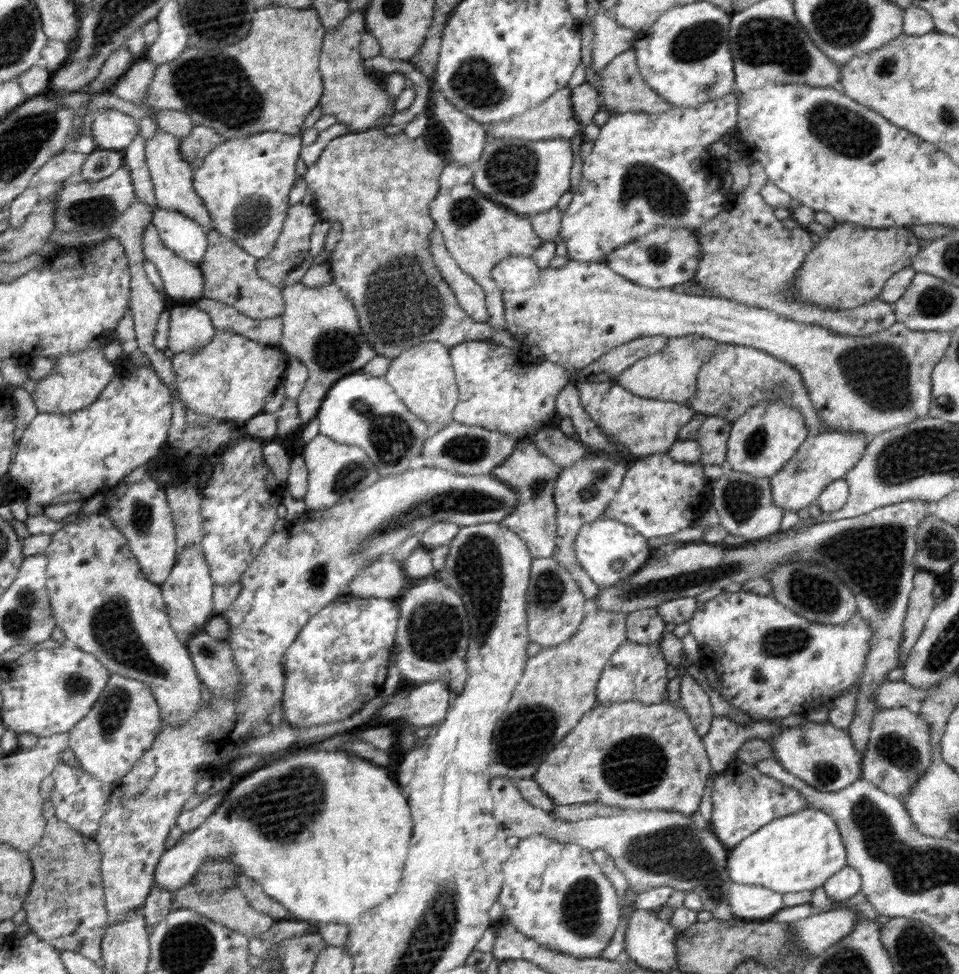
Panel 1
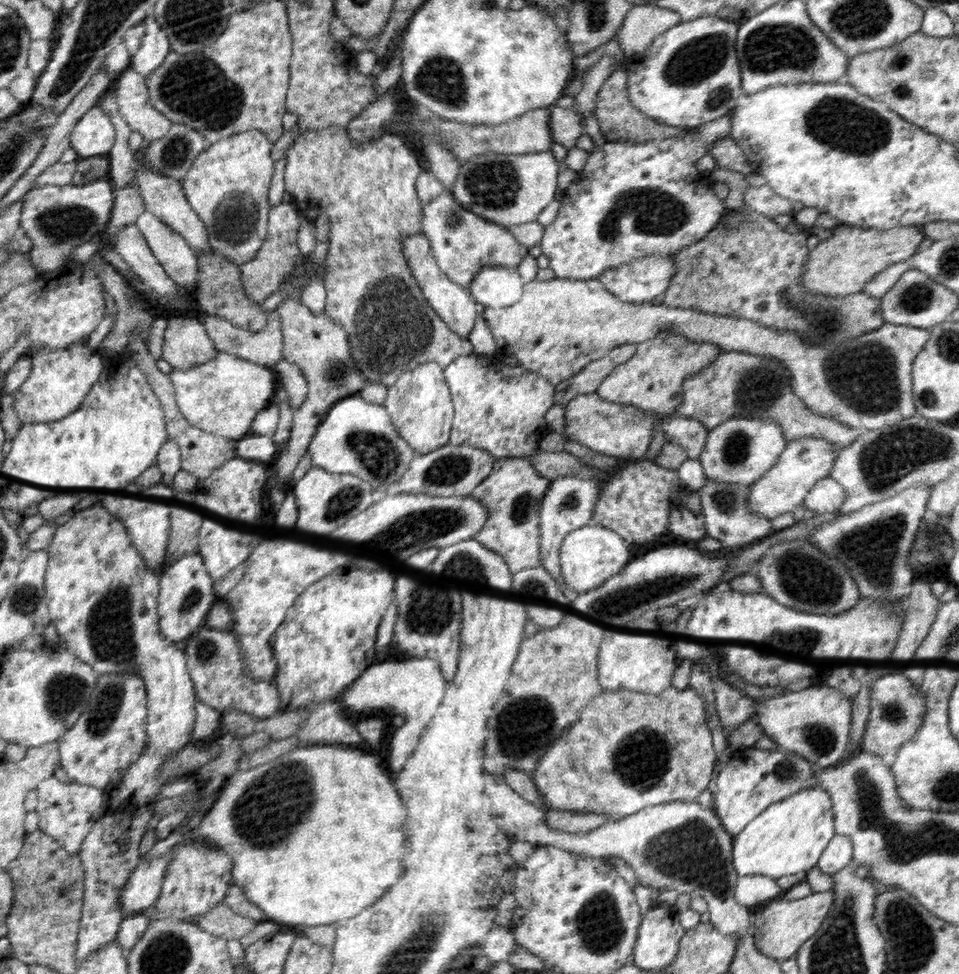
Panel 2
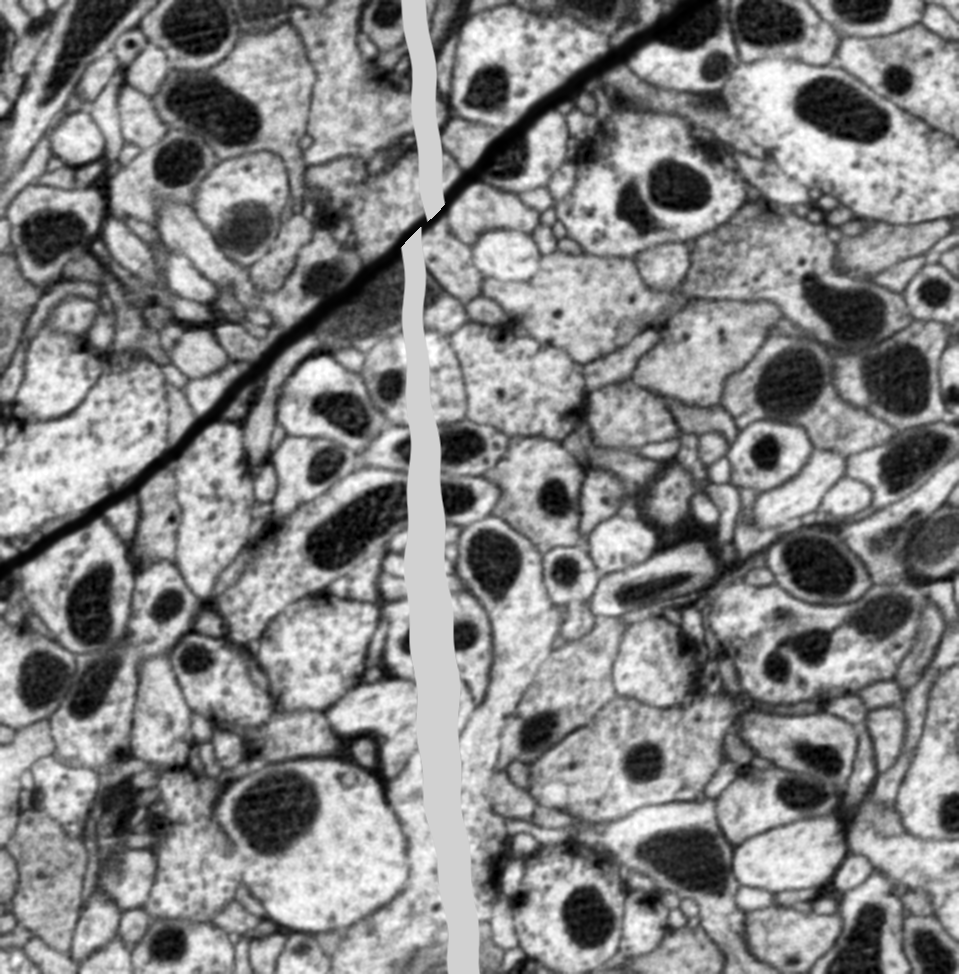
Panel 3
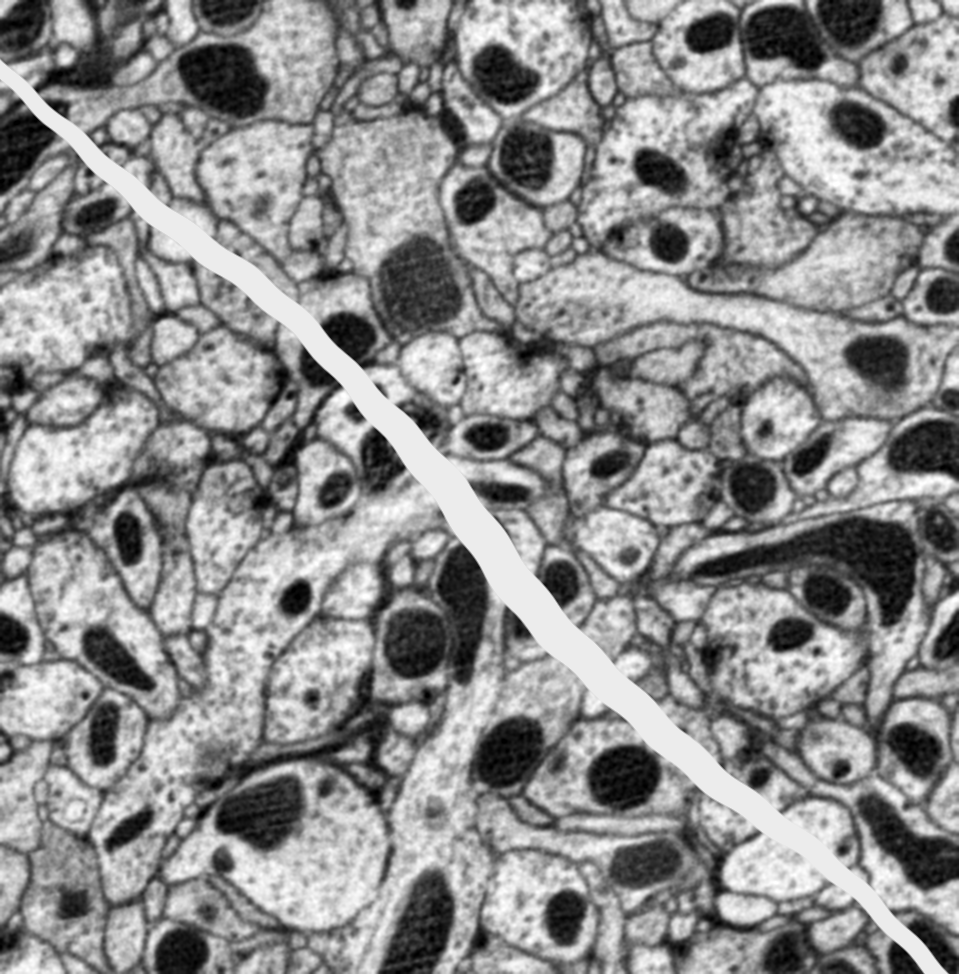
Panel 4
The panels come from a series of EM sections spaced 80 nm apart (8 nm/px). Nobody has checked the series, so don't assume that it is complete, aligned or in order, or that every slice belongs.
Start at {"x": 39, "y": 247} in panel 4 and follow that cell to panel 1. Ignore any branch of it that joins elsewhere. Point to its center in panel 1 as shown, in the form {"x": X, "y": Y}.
{"x": 16, "y": 244}

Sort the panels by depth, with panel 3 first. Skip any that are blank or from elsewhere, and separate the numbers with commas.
3, 2, 1, 4

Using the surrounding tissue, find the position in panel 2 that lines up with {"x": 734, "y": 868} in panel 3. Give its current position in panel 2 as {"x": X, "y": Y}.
{"x": 732, "y": 861}

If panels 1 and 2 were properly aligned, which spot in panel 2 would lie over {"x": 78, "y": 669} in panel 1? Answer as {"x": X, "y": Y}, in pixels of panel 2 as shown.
{"x": 71, "y": 674}

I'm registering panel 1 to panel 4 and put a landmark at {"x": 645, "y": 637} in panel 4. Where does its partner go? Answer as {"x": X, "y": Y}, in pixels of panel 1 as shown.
{"x": 635, "y": 647}

